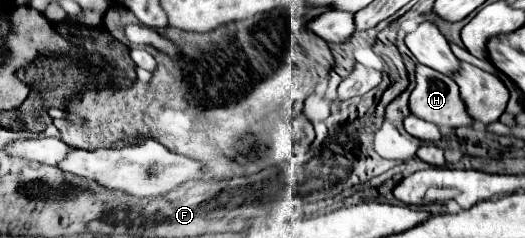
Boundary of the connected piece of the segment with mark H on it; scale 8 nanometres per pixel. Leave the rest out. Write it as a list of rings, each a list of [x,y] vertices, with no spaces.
[[[417,65],[415,69],[415,89],[409,97],[411,115],[435,123],[439,127],[463,127],[471,125],[465,113],[465,103],[459,97],[459,87],[451,77]]]

